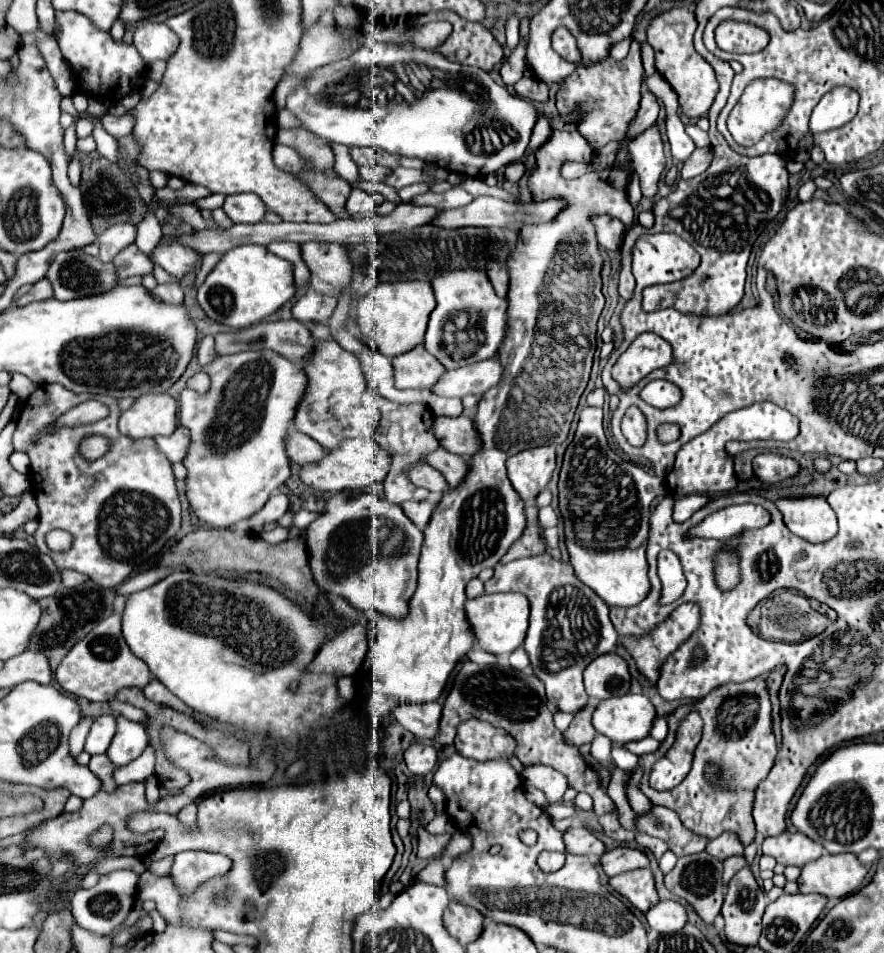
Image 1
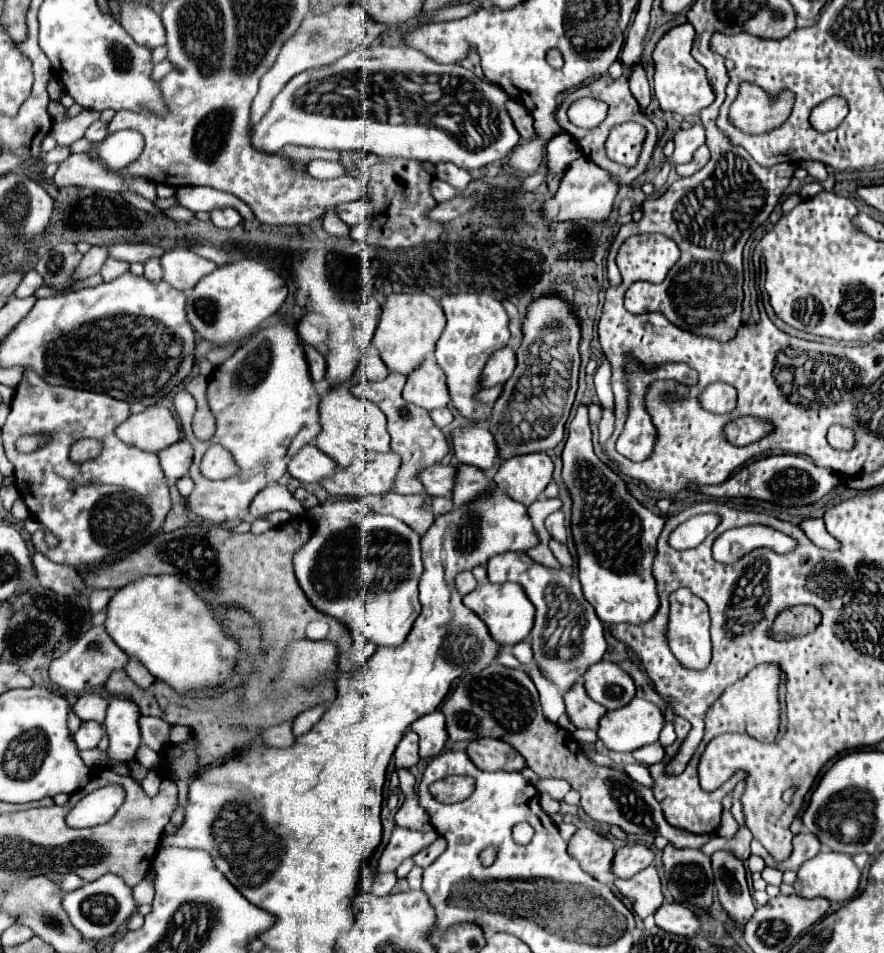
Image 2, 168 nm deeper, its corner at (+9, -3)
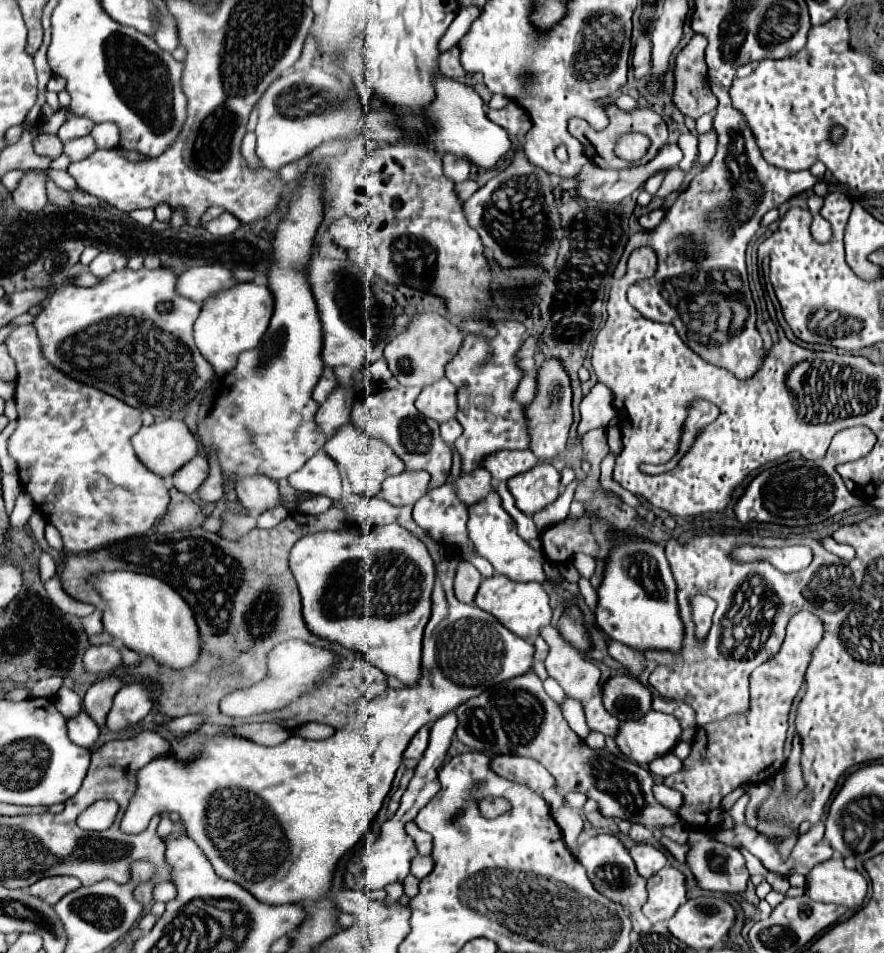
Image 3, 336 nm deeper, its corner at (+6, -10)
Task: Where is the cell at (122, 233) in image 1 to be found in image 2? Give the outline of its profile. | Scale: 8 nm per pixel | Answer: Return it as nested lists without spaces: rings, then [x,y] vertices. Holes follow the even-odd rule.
[[[92,246],[92,248],[84,254],[82,264],[78,266],[78,276],[74,276],[74,278],[76,278],[76,280],[84,280],[84,278],[100,272],[102,264],[104,264],[106,258],[108,258],[108,250],[106,250],[106,248],[108,248],[108,246]]]

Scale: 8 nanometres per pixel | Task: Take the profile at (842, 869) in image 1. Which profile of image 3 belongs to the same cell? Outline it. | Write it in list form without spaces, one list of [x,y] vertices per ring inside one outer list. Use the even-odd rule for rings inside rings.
[[[835,857],[813,867],[807,875],[807,895],[813,901],[845,905],[849,909],[861,907],[867,895],[865,877],[843,865],[843,859]]]

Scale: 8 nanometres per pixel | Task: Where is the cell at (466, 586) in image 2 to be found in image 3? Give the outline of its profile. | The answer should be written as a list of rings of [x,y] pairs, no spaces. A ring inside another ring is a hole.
[[[461,561],[455,575],[455,597],[463,603],[473,603],[475,593],[481,585],[481,573],[467,561]]]

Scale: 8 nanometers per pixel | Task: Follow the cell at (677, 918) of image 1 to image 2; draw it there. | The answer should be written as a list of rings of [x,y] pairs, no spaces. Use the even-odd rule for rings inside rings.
[[[676,902],[670,904],[662,904],[656,914],[656,926],[662,928],[664,932],[672,932],[672,934],[682,934],[682,936],[694,936],[700,922],[696,918],[696,914]]]

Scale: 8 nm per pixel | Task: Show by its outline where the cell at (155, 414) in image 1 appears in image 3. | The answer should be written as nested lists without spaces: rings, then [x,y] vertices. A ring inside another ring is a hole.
[[[165,419],[157,421],[149,427],[141,427],[139,433],[131,439],[135,453],[139,461],[155,475],[163,477],[165,481],[171,481],[171,477],[185,465],[189,463],[195,455],[199,455],[199,441],[197,437],[187,429],[187,425],[179,419]]]

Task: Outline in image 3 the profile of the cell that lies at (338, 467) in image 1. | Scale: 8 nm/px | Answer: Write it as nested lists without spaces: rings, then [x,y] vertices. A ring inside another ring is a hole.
[[[405,471],[397,477],[389,477],[383,483],[383,499],[393,505],[415,505],[429,493],[431,475],[427,471]]]

